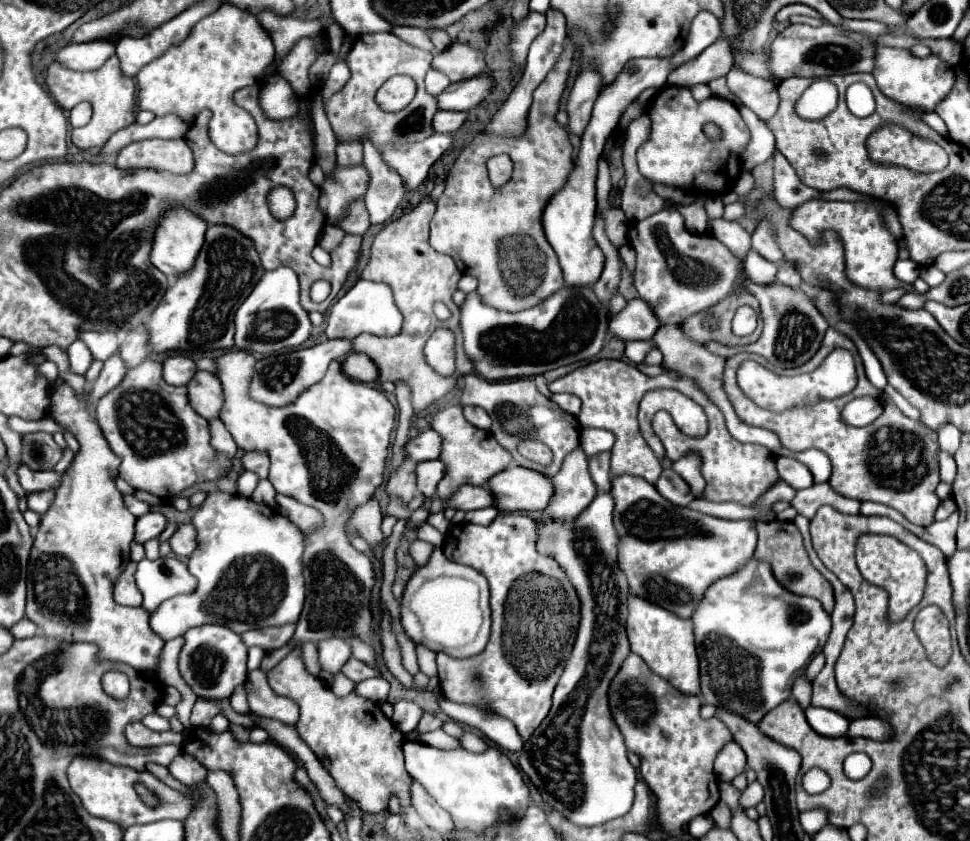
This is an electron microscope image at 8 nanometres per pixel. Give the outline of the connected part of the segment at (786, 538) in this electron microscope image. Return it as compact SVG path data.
M773 520L773 522L757 522L757 532L759 532L759 544L757 544L757 550L755 550L755 556L757 560L761 562L767 562L773 570L773 576L777 578L777 582L781 586L785 586L789 592L795 592L799 596L811 596L811 598L817 598L825 612L833 612L833 588L831 584L821 576L821 572L809 562L807 558L807 552L803 548L803 538L801 538L801 532L797 530L797 526L793 522L779 522L779 520Z

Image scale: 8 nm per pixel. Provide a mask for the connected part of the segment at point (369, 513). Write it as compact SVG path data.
M373 498L367 504L363 504L361 508L355 508L355 512L349 518L349 524L345 528L349 536L359 534L361 538L365 538L379 561L381 561L383 555L381 542L385 540L383 534L381 534L381 520L383 520L383 514L381 514L379 502Z

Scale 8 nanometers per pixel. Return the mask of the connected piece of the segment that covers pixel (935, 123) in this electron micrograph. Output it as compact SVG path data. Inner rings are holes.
M913 111L910 112L912 115L917 115L917 118L921 118L923 122L927 122L933 130L937 130L939 134L941 132L947 132L947 126L945 126L945 122L935 114L935 112L929 112L925 114L915 114Z

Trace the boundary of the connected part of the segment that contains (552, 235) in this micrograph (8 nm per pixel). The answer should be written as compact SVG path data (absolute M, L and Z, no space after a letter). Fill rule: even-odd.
M699 12L691 24L691 32L689 32L689 40L685 42L685 48L681 48L681 52L677 52L677 56L673 56L673 60L657 60L657 58L637 58L631 60L621 76L615 80L615 84L607 90L601 92L601 96L597 98L595 106L593 106L593 114L589 120L589 126L585 128L583 136L581 136L581 150L579 156L575 160L575 168L569 176L567 186L557 192L553 196L553 200L549 200L545 212L543 212L543 224L545 224L545 236L549 240L549 244L553 246L559 264L563 268L563 278L565 278L565 286L573 286L573 288L583 288L583 286L593 286L601 272L603 272L603 264L605 264L605 256L601 252L601 248L597 246L597 242L593 240L591 228L593 228L593 220L595 220L595 210L597 210L597 200L595 200L595 180L597 180L597 160L605 148L605 142L609 136L613 136L613 130L617 128L617 122L623 114L623 110L627 108L627 104L631 104L633 100L637 100L637 96L645 90L645 88L661 88L667 82L669 72L691 60L693 56L701 54L709 44L713 44L715 40L719 40L721 36L721 22L711 14L711 12Z

